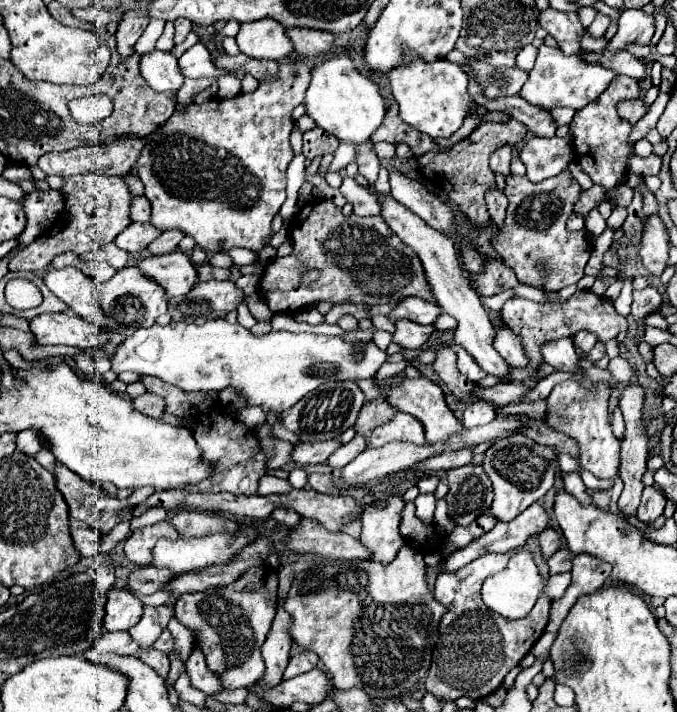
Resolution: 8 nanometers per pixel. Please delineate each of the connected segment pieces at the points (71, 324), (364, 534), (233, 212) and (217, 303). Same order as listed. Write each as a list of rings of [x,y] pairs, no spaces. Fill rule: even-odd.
[[[63,312],[37,316],[29,324],[37,336],[37,342],[43,346],[65,344],[81,350],[91,350],[107,342],[107,334],[101,332],[93,322],[87,322],[79,316],[67,316]]]
[[[387,496],[385,508],[373,508],[367,504],[367,512],[363,514],[363,530],[361,530],[361,544],[371,550],[373,562],[393,562],[399,548],[405,544],[399,532],[399,512],[403,510],[401,496]]]
[[[285,60],[279,64],[277,76],[271,80],[261,80],[255,92],[241,92],[235,98],[229,100],[209,100],[205,104],[191,104],[191,108],[187,108],[185,114],[175,114],[169,118],[169,122],[165,122],[163,126],[159,126],[153,134],[147,136],[147,146],[141,152],[141,158],[137,162],[137,174],[141,178],[141,182],[145,184],[145,196],[151,202],[151,224],[165,232],[165,230],[181,230],[185,236],[191,236],[195,240],[195,244],[199,248],[203,248],[205,252],[227,252],[231,248],[249,248],[253,252],[259,252],[265,246],[267,236],[271,234],[271,220],[273,216],[279,212],[279,208],[283,206],[287,194],[285,194],[285,184],[287,184],[287,166],[293,160],[293,148],[289,144],[289,134],[293,128],[293,118],[291,112],[297,104],[303,102],[305,98],[305,90],[311,82],[311,68],[307,64],[303,64],[301,60]]]
[[[229,280],[197,282],[187,296],[169,300],[169,314],[175,322],[205,324],[215,318],[225,318],[243,300],[243,292]]]

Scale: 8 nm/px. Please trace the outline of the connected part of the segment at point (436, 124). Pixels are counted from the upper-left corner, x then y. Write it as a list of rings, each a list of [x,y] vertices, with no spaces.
[[[413,60],[403,68],[395,68],[389,74],[393,96],[399,104],[399,116],[403,122],[411,124],[415,130],[429,134],[431,138],[449,138],[461,128],[463,118],[473,110],[473,98],[467,90],[467,74],[449,60],[437,60],[435,64],[423,64],[423,60]]]

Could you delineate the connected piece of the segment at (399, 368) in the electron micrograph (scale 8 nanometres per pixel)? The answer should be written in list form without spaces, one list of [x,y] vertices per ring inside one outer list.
[[[407,360],[398,363],[385,362],[374,376],[374,379],[377,382],[381,382],[395,374],[400,374],[409,364]]]

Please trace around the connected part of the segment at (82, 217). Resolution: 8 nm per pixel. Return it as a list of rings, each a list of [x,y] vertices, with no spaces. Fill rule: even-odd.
[[[95,172],[83,176],[69,176],[65,178],[65,186],[61,192],[65,198],[63,212],[59,214],[55,224],[47,232],[43,232],[43,236],[39,236],[39,240],[35,240],[11,258],[9,270],[45,270],[55,256],[63,252],[73,252],[79,256],[95,250],[97,246],[105,246],[131,224],[129,206],[133,196],[129,194],[125,180],[119,176],[99,176]]]

